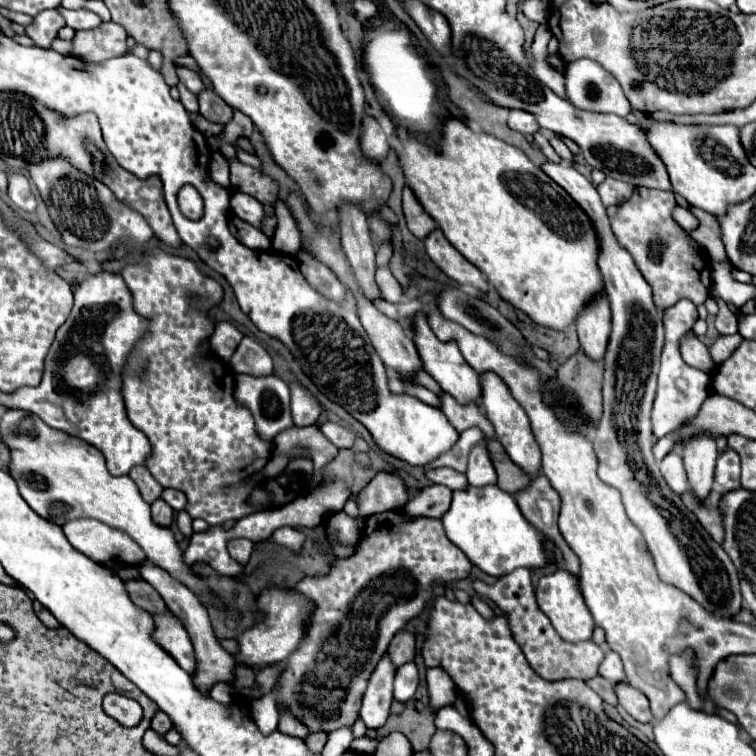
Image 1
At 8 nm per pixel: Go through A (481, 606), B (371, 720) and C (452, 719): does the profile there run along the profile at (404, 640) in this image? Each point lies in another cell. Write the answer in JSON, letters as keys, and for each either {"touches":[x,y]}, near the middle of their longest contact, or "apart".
{"A":"apart","B":{"touches":[390,660]},"C":"apart"}

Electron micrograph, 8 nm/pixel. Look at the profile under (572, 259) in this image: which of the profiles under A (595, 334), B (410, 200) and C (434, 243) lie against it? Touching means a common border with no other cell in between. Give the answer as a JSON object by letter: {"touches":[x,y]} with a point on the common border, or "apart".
{"A":{"touches":[586,307]},"B":{"touches":[421,204]},"C":{"touches":[463,255]}}

